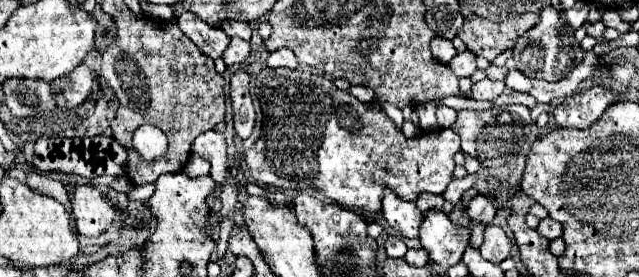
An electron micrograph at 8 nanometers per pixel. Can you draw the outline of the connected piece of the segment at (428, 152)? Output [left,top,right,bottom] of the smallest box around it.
[243,67,461,219]

